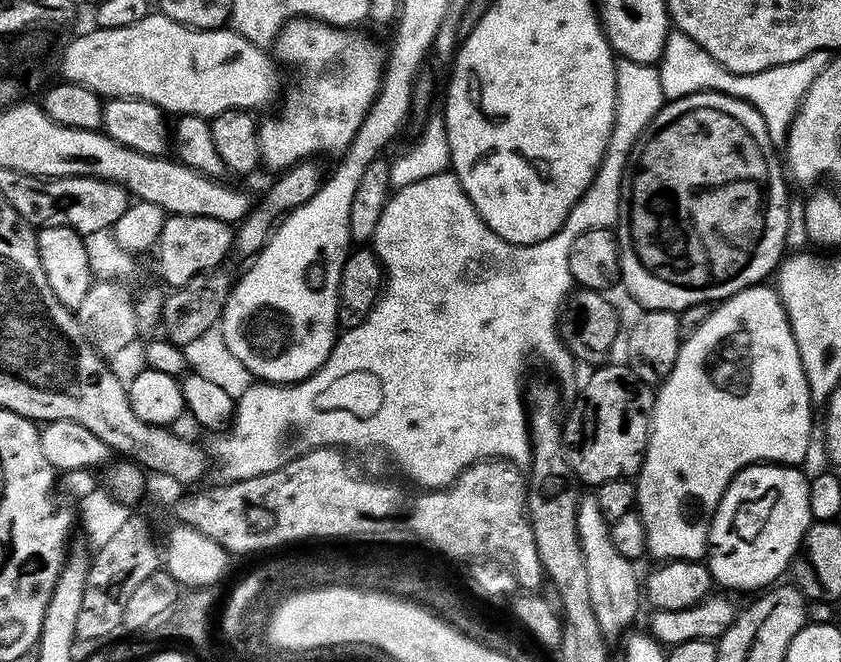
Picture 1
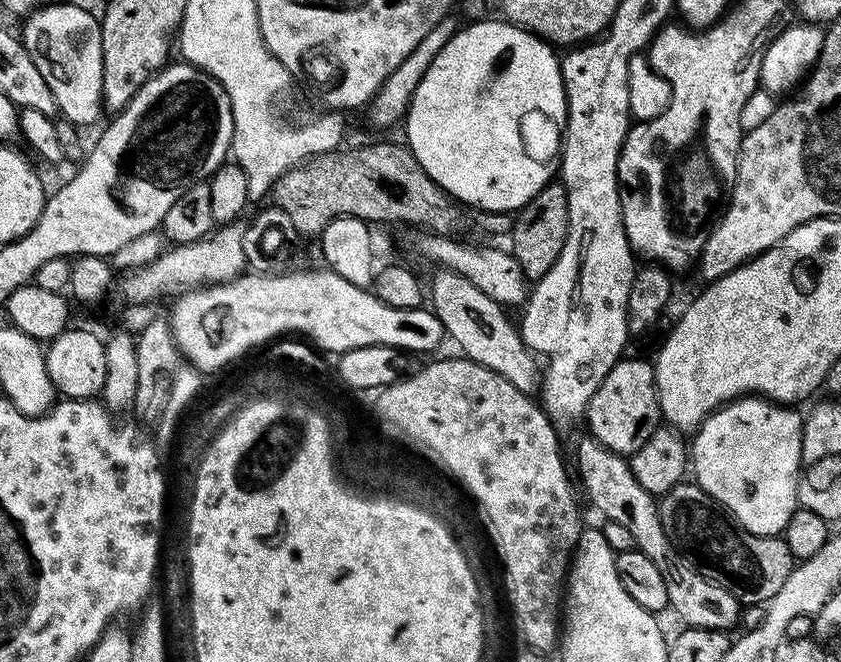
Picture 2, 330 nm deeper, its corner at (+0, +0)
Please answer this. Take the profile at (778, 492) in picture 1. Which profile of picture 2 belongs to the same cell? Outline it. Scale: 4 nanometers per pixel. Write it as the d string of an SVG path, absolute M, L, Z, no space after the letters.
M753 394L716 409L695 429L696 441L693 439L690 444L691 475L700 489L727 510L731 519L745 532L759 536L780 536L786 522L790 522L797 510L796 486L800 483L805 417L799 416L796 411L795 407L777 404Z

